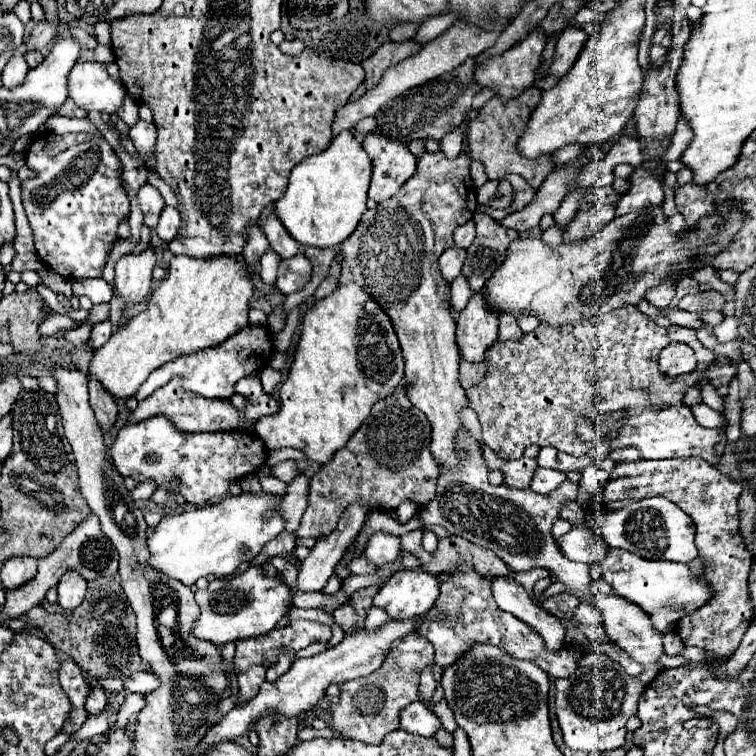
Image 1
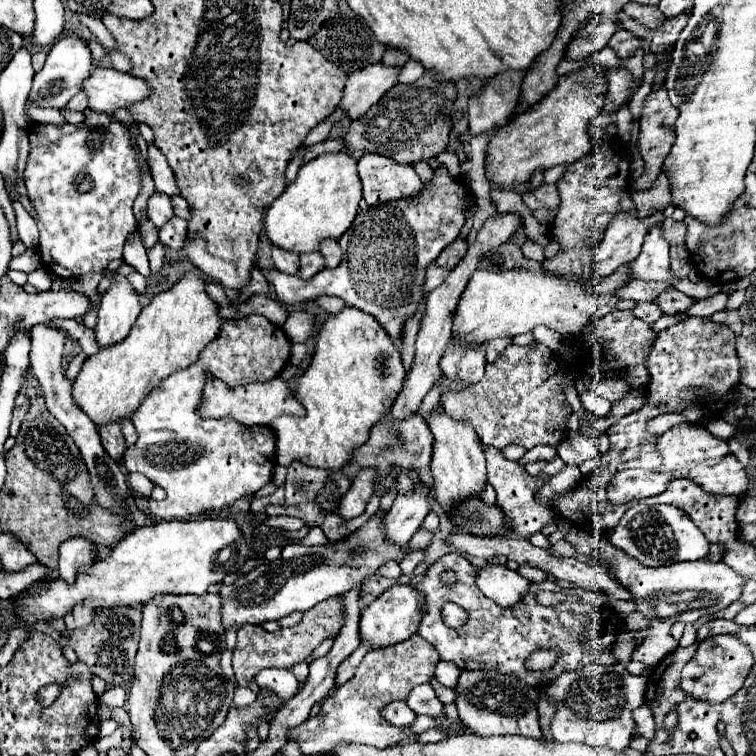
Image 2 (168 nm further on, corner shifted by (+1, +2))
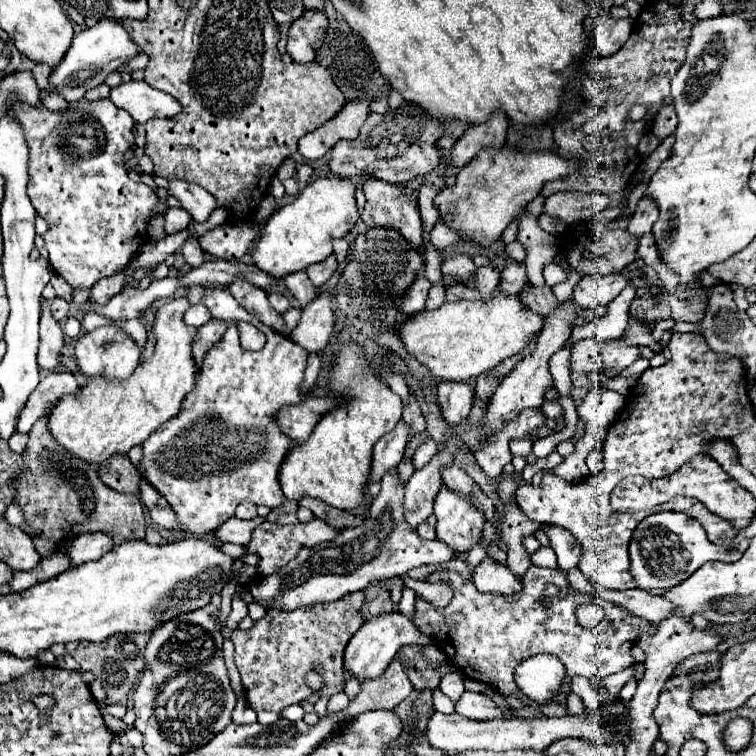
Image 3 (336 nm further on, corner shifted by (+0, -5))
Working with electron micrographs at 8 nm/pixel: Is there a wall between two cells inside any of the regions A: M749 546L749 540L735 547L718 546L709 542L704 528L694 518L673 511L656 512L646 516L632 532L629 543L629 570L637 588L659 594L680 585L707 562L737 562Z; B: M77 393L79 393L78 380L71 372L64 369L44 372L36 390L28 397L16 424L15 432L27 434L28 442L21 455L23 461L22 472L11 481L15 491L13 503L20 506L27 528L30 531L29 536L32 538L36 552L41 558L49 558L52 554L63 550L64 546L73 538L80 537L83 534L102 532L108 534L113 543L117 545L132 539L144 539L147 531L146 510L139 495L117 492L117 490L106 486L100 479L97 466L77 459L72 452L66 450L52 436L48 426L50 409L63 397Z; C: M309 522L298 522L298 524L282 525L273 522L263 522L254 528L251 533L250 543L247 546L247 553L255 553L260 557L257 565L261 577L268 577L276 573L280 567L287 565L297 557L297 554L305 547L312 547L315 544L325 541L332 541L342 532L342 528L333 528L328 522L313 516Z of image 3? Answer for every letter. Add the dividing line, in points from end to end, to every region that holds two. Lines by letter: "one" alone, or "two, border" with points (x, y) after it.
A: one
B: two, border (49, 410), (31, 426), (27, 433)
C: one

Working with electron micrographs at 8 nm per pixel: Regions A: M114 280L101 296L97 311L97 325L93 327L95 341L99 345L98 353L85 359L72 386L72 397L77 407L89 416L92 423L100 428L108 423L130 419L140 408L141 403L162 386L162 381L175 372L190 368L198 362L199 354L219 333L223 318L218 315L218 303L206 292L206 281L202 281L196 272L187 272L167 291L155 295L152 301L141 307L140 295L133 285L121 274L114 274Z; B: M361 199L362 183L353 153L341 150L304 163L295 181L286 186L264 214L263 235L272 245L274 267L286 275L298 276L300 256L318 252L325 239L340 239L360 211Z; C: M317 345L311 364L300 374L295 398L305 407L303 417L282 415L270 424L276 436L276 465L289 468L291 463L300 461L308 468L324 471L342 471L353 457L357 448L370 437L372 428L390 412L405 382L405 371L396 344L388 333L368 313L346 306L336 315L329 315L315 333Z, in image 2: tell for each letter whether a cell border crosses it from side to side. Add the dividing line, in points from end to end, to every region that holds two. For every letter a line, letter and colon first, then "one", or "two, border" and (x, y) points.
A: two, border (141, 308), (128, 335), (124, 339), (113, 345), (99, 348)
B: two, border (272, 246), (290, 250), (300, 255)
C: one

